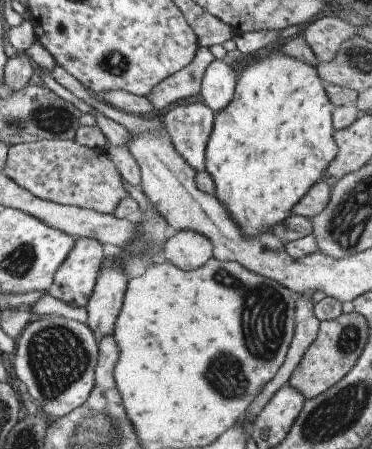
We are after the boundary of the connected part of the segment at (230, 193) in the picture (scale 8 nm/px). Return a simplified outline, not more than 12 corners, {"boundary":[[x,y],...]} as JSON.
{"boundary":[[245,64],[203,168],[244,237],[337,153],[315,66]]}

